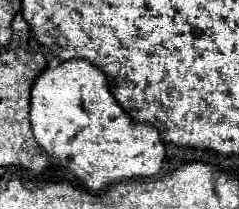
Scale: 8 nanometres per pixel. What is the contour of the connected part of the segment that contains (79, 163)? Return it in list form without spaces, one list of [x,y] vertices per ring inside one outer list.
[[[82,58],[62,62],[56,68],[48,66],[36,78],[30,98],[30,122],[36,142],[46,150],[46,154],[62,162],[86,184],[88,190],[94,192],[114,182],[154,176],[160,172],[166,156],[166,146],[160,138],[160,132],[156,132],[156,128],[152,128],[150,124],[134,124],[132,118],[120,108],[120,104],[112,96],[104,72],[100,72],[100,68]]]

